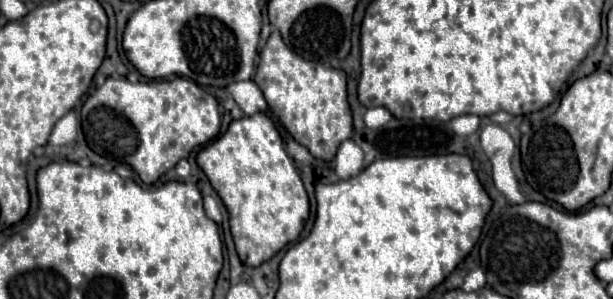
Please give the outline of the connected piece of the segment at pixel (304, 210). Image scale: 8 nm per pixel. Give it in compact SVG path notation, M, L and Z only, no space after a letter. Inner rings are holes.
M266 114L232 120L222 136L196 154L196 162L230 214L232 238L244 264L260 266L300 236L310 210L308 194L294 160L286 154L282 138Z

